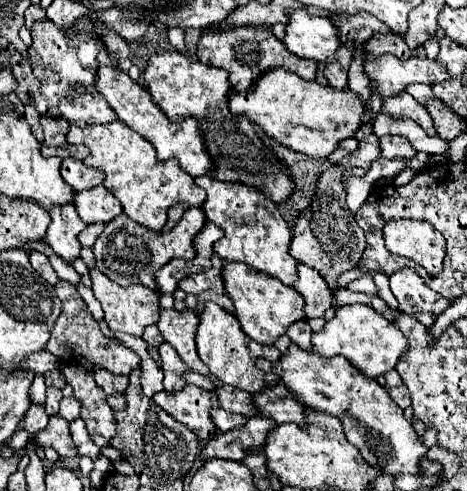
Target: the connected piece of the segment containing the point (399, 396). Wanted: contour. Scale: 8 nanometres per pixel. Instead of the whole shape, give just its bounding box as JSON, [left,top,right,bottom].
[389,384,411,410]

